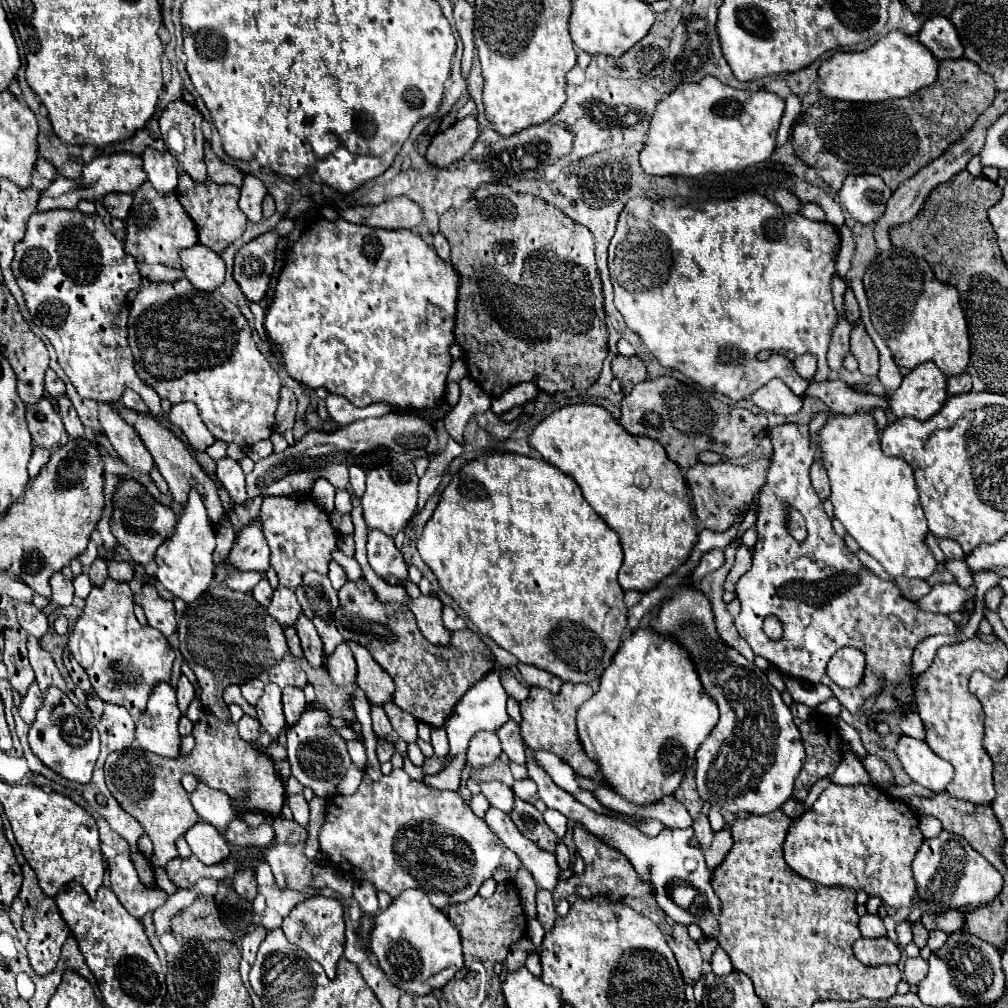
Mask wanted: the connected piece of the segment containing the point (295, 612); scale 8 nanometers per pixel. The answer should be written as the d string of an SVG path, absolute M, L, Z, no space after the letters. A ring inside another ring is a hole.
M278 586L274 590L274 598L272 598L272 604L268 606L268 612L278 620L278 624L282 628L286 628L296 622L296 618L300 616L302 610L300 610L300 604L296 600L294 590Z

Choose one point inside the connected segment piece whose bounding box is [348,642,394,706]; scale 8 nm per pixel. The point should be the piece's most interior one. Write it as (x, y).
(372, 678)

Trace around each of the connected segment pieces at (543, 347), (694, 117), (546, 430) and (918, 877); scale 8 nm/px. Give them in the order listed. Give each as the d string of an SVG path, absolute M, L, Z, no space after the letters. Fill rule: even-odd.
M484 184L480 186L468 202L464 202L462 208L450 208L442 218L440 218L440 232L448 238L450 242L450 262L460 274L460 290L458 290L458 314L456 314L456 342L464 350L464 360L468 364L468 374L472 380L480 384L480 388L490 396L498 398L512 386L520 382L536 382L536 386L546 392L546 394L556 394L568 388L576 390L586 390L590 388L602 370L602 362L608 354L608 328L606 328L606 314L604 314L604 292L602 292L602 280L600 272L594 260L594 250L592 250L592 232L570 220L566 214L558 212L558 208L550 206L538 196L532 194L518 194L508 186L500 184Z
M704 78L696 84L680 84L656 104L644 150L640 152L640 166L650 176L700 176L744 170L772 156L782 112L784 100L768 90L734 90L716 78Z
M572 404L554 410L528 436L528 444L552 466L572 474L588 504L606 520L606 524L620 536L624 548L624 564L618 572L618 582L624 590L646 592L662 578L684 564L696 544L696 514L688 500L688 488L680 476L678 466L668 460L664 448L644 436L628 434L620 422L598 404Z
M942 830L940 836L922 842L920 850L912 860L912 874L924 908L912 906L908 916L910 922L920 920L924 912L942 914L952 908L966 908L966 906L976 908L976 906L990 904L1002 890L1002 878L998 870L982 854L978 854L972 846L968 846L964 838L946 830Z

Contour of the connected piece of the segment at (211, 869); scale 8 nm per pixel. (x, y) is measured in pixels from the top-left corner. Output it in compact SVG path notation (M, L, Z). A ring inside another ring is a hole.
M196 856L174 858L166 864L166 874L176 884L176 888L192 888L202 878L224 880L234 872L236 872L236 856L230 856L220 866L204 866Z

